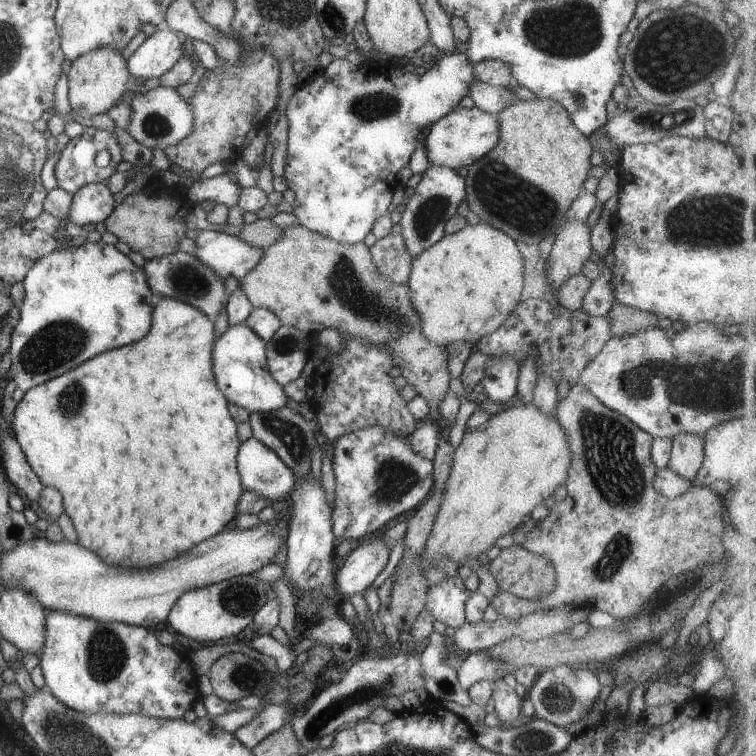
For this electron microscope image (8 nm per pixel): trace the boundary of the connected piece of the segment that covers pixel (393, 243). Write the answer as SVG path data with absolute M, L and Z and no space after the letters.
M398 223L392 226L386 236L376 240L368 249L373 264L381 276L397 284L406 284L412 258L403 246L402 232Z

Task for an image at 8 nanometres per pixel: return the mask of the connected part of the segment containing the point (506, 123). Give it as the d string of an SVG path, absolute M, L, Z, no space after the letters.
M547 98L517 99L499 110L496 120L499 132L497 142L485 156L468 166L464 178L464 200L479 221L501 230L515 242L538 245L550 232L556 234L561 229L571 202L582 194L582 184L588 178L590 168L591 144L573 126L563 106Z

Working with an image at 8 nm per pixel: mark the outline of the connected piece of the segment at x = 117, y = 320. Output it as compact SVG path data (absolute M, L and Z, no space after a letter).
M102 241L94 243L85 243L75 248L75 250L55 250L44 254L39 257L29 269L29 272L23 277L21 284L24 286L24 298L19 306L19 318L17 323L10 334L10 366L7 372L7 378L13 380L15 388L19 388L22 392L27 392L30 388L47 382L53 377L59 376L76 366L79 366L82 362L85 362L88 358L99 354L99 352L105 352L105 350L113 350L113 348L119 348L119 346L125 346L125 344L131 344L133 340L137 342L139 338L143 338L147 332L149 332L150 318L153 307L159 302L159 296L155 296L150 288L147 286L145 273L141 267L137 267L127 255L123 255L117 251L113 245L106 245Z

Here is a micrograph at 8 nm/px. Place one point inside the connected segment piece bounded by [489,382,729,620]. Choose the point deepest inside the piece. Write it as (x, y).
(612, 541)

